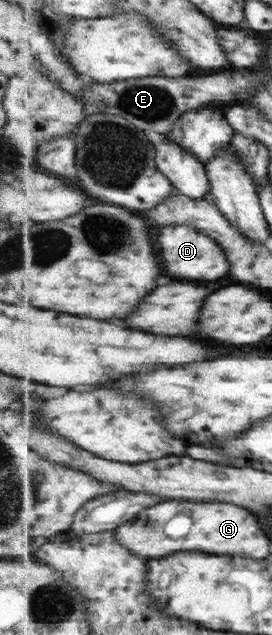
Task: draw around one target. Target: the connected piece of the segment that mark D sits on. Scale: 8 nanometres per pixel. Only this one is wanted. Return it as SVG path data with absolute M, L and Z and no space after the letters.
M169 225L159 231L158 242L162 250L164 273L188 281L216 281L230 271L228 254L214 238L200 232L191 225Z

